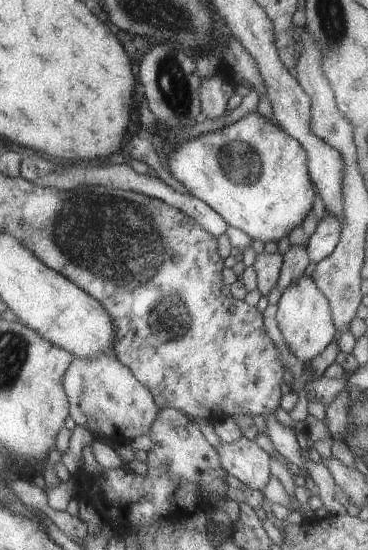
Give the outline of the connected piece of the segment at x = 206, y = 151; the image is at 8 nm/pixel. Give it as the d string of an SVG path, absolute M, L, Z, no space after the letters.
M257 112L248 113L234 124L229 124L224 128L212 132L202 133L199 136L174 143L173 148L167 151L167 169L169 174L183 185L185 192L196 197L199 201L206 203L228 226L244 231L252 240L259 239L265 243L266 241L278 242L279 239L287 237L288 232L295 226L299 226L303 221L305 214L311 209L313 197L315 195L311 178L308 174L307 152L298 141L289 137L277 125L269 123L267 120L259 117Z

